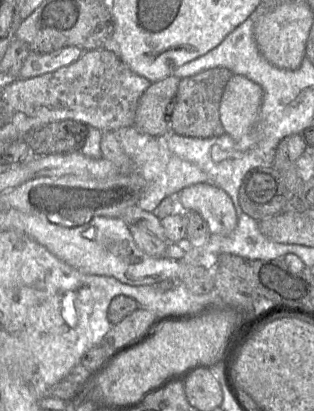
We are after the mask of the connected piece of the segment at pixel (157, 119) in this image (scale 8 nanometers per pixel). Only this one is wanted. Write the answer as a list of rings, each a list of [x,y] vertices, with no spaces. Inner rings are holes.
[[[168,76],[160,81],[151,83],[139,99],[133,127],[151,136],[167,136],[169,133],[173,133],[169,127],[167,108],[175,98],[179,82],[179,78]]]

